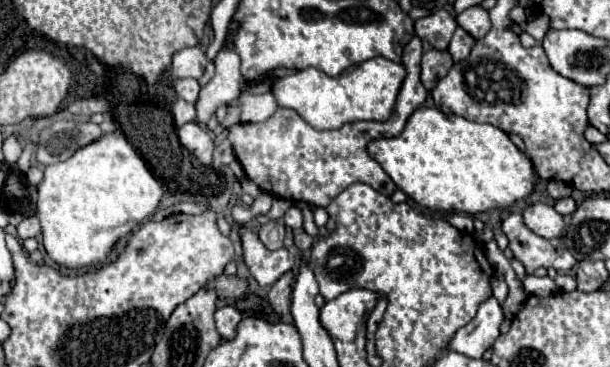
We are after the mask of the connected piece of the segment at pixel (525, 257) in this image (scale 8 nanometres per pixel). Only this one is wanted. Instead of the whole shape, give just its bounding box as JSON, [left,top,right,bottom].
[501,213,577,275]

